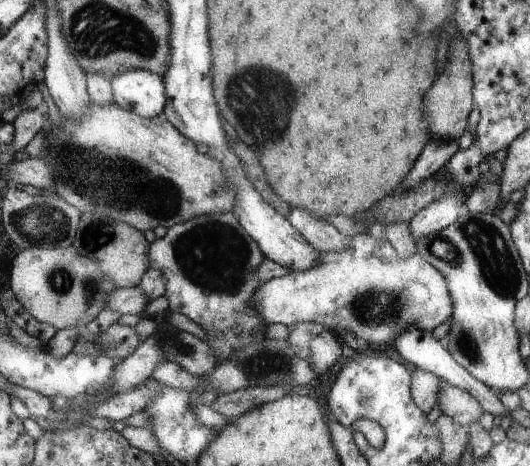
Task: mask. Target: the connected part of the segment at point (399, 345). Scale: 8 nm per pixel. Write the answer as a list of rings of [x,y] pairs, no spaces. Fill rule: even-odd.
[[[414,326],[414,328],[404,330],[394,342],[393,347],[406,362],[414,364],[418,369],[432,372],[432,374],[435,374],[440,380],[444,380],[444,382],[450,384],[450,386],[457,386],[460,390],[470,391],[470,394],[473,394],[474,398],[477,398],[478,402],[481,402],[481,405],[485,407],[485,411],[495,416],[497,420],[507,417],[511,422],[514,422],[511,412],[507,410],[500,401],[499,394],[493,391],[489,386],[486,386],[486,383],[480,382],[477,378],[472,377],[470,373],[462,367],[461,363],[456,362],[456,360],[452,358],[452,352],[444,343],[437,340],[432,332],[428,332],[428,330],[418,330],[418,328]]]

